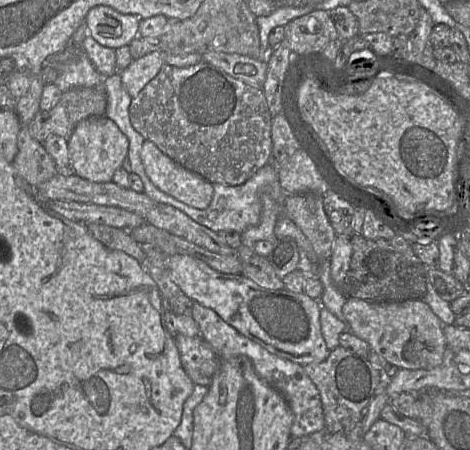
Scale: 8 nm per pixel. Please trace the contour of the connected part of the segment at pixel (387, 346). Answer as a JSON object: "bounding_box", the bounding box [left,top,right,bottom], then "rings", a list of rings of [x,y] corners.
{"bounding_box":[342,298,447,369],"rings":[[[348,298],[342,307],[351,332],[368,342],[371,351],[400,369],[433,369],[443,362],[447,348],[443,323],[423,299],[401,302],[371,302]]]}

